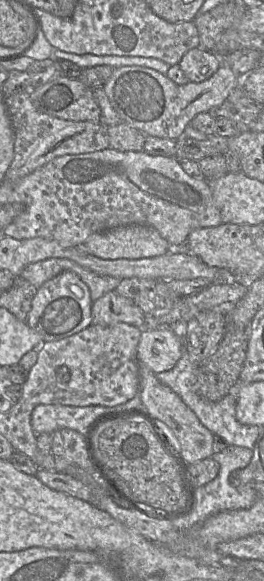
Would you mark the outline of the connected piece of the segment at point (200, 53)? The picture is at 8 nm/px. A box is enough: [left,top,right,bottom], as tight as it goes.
[178,47,221,82]

